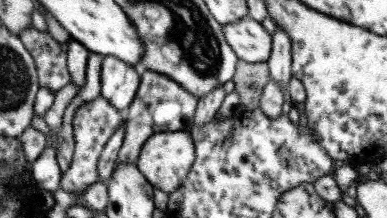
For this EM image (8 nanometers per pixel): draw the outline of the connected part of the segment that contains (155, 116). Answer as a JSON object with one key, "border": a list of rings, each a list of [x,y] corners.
{"border":[[[152,70],[140,71],[140,85],[136,92],[135,98],[126,110],[126,122],[124,130],[124,139],[121,148],[118,150],[118,159],[114,170],[117,170],[117,165],[121,163],[131,163],[135,165],[137,157],[141,152],[143,144],[146,140],[158,132],[175,132],[186,131],[193,125],[193,117],[195,116],[198,98],[187,92],[178,82],[171,80],[168,76],[153,72]]]}

